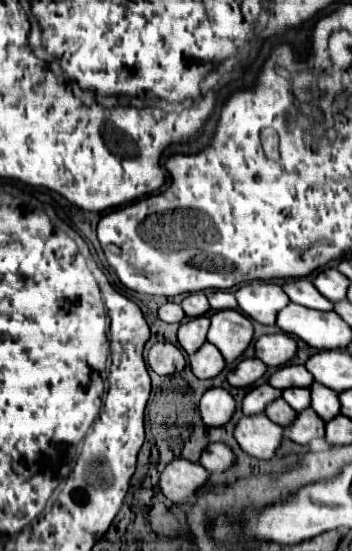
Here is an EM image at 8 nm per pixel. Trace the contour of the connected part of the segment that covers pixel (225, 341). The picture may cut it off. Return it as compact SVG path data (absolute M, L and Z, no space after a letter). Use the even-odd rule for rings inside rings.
M220 310L210 316L208 342L212 342L226 362L234 362L252 342L252 322L238 310Z

